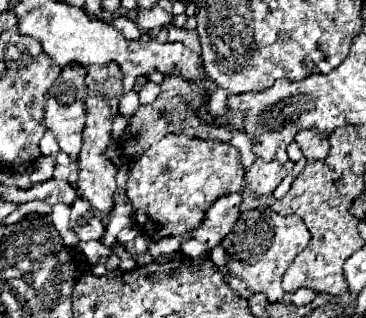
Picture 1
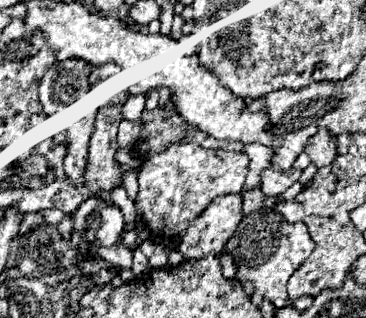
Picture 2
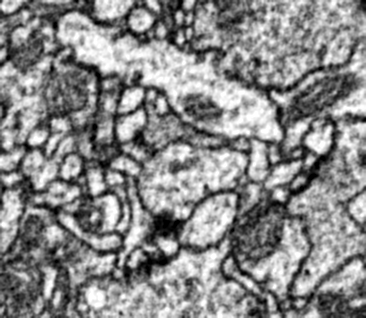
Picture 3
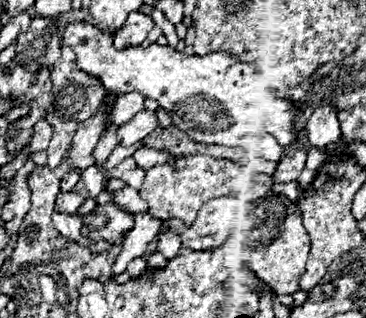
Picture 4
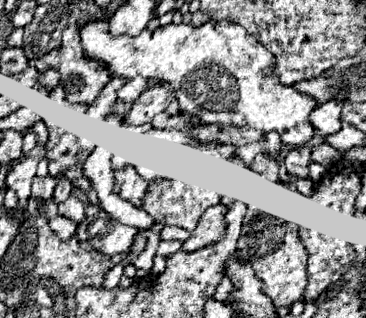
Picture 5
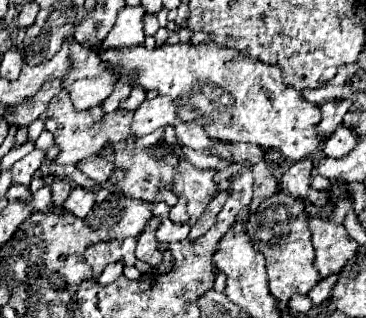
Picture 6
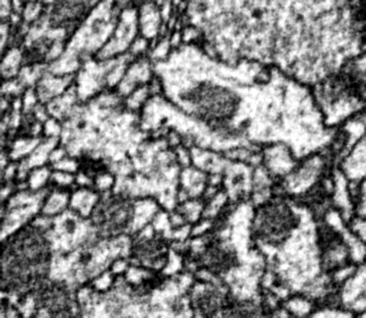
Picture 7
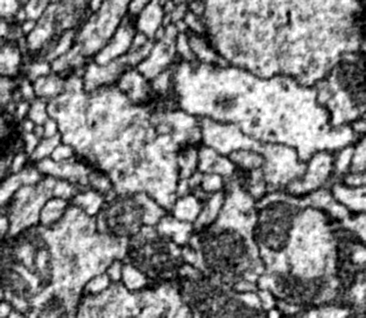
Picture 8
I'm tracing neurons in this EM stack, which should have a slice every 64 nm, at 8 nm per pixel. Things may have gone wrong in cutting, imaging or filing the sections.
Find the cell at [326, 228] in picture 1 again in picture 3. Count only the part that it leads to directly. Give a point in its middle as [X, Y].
[336, 238]

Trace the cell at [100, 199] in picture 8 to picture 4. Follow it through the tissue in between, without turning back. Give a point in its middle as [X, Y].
[69, 202]

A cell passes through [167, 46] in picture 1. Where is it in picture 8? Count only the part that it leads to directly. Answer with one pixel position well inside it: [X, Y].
[273, 110]

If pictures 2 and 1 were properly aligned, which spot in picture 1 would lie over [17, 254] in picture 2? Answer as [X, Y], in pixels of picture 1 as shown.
[13, 245]

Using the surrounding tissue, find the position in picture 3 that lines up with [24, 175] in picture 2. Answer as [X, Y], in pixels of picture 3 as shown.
[22, 171]

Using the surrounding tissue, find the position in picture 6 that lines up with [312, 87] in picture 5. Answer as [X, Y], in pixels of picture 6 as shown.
[310, 95]

